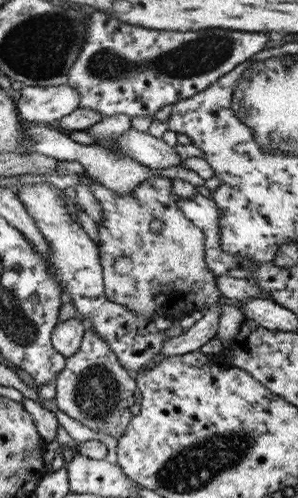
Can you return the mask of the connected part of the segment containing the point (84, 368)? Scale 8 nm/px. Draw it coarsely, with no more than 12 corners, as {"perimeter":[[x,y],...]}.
{"perimeter":[[93,330],[54,381],[55,404],[118,441],[133,376]]}

